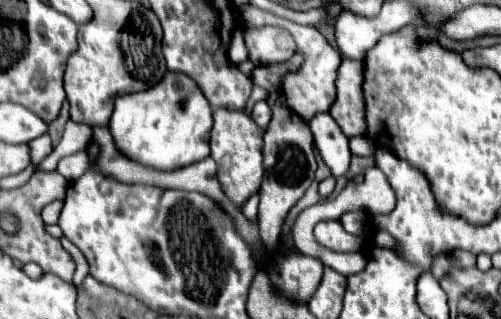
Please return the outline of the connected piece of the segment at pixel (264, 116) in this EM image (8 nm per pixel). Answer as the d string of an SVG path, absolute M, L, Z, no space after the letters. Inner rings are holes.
M266 100L256 102L256 106L254 106L254 110L252 110L252 118L254 118L254 122L256 122L262 130L268 128L268 122L270 122L270 118L272 118L272 110L270 110L270 106L266 104Z

